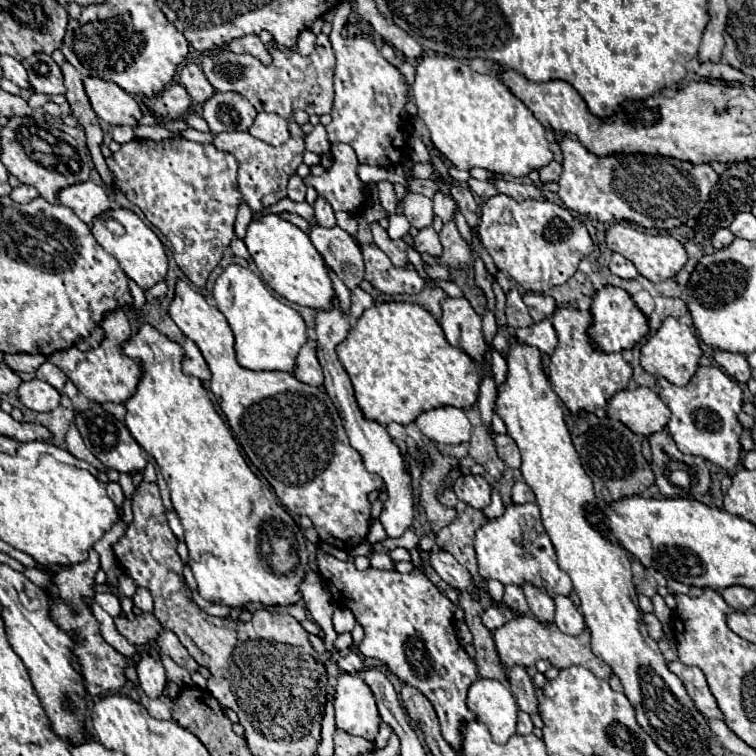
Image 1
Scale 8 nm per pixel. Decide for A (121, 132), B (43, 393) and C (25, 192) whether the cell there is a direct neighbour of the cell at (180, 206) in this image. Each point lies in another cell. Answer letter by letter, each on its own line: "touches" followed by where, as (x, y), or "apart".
A: touches (129, 141)
B: apart
C: apart

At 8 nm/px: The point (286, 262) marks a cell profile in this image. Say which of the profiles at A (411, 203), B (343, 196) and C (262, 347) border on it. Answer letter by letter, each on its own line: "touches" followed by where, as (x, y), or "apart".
A: apart
B: apart
C: touches (265, 283)

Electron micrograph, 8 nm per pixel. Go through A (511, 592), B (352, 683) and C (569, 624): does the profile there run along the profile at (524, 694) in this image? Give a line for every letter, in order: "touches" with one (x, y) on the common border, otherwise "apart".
A: apart
B: apart
C: apart

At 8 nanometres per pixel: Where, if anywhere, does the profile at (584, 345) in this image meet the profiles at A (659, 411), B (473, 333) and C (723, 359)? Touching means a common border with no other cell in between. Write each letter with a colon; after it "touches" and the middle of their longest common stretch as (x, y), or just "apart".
A: touches (612, 396)
B: apart
C: apart

